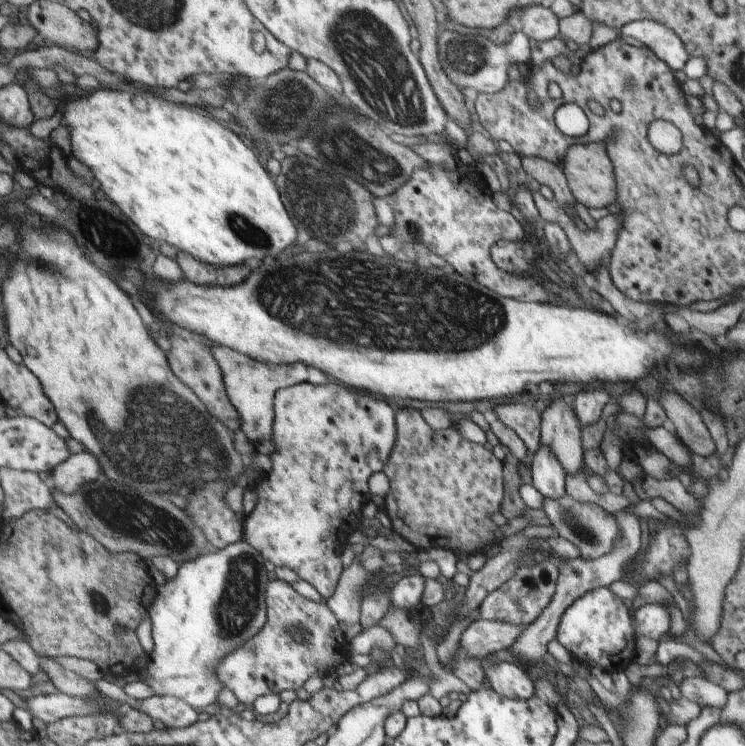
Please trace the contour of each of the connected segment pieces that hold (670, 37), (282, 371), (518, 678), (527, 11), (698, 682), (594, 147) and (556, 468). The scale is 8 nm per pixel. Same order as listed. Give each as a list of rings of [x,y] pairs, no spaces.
[[[648,19],[632,21],[622,26],[620,33],[644,44],[660,60],[666,62],[672,71],[683,70],[690,58],[682,40],[672,30],[668,30],[666,26],[658,22]]]
[[[216,348],[216,360],[220,362],[220,368],[224,368],[224,381],[227,386],[228,397],[231,403],[239,410],[243,417],[241,432],[254,444],[258,442],[270,443],[274,434],[275,411],[273,401],[278,390],[307,382],[308,364],[262,364],[242,352],[230,350],[230,348]]]
[[[482,662],[482,668],[484,668],[484,678],[489,681],[490,688],[496,693],[500,694],[500,697],[504,696],[508,699],[531,699],[534,694],[534,684],[532,680],[528,678],[528,674],[524,672],[522,674],[522,668],[512,664],[512,662],[496,662],[494,665],[485,667]]]
[[[534,5],[524,8],[522,14],[522,32],[529,40],[548,41],[559,34],[559,18],[553,15],[548,8]]]
[[[684,677],[684,681],[677,688],[677,694],[687,700],[695,701],[703,709],[714,708],[719,712],[726,706],[728,700],[728,692],[722,686],[702,677]]]
[[[578,144],[568,148],[562,168],[575,200],[578,200],[587,209],[605,208],[619,199],[619,182],[614,162],[607,156],[607,150],[602,148],[601,144]]]
[[[539,446],[538,452],[534,454],[534,460],[530,465],[530,476],[532,486],[544,496],[544,498],[560,499],[566,495],[563,465],[556,460],[550,448]]]

